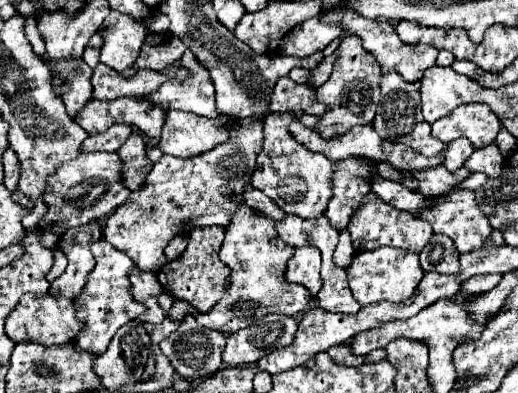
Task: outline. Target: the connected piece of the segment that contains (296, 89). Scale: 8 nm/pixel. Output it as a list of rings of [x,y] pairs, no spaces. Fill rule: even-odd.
[[[288,76],[280,78],[270,98],[270,112],[294,112],[298,116],[302,114],[302,110],[306,110],[306,114],[322,112],[322,106],[314,102],[312,86],[296,84]]]

